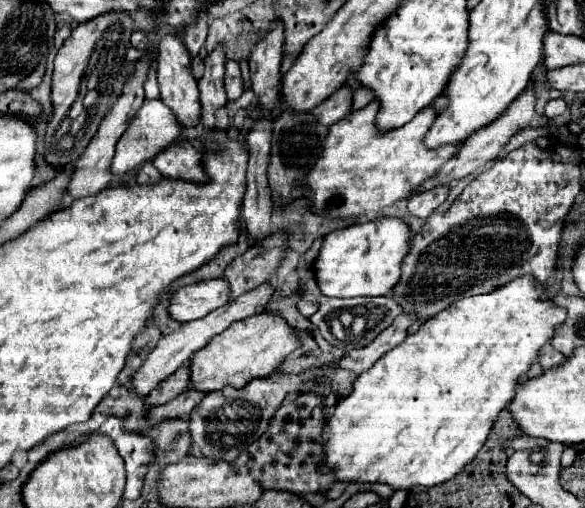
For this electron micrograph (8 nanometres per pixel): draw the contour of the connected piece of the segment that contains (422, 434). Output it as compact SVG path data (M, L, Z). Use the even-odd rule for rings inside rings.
M524 275L522 279L514 279L498 289L494 289L492 293L472 295L472 297L460 299L458 303L452 303L450 307L446 307L444 311L434 315L432 319L424 321L414 335L408 335L398 347L390 349L386 355L382 355L382 359L378 359L378 363L374 363L368 371L364 371L356 377L356 381L352 385L352 393L338 401L338 405L334 407L334 413L328 419L328 429L324 433L324 467L334 469L336 477L340 481L364 481L364 483L378 481L378 483L388 483L394 489L412 489L414 485L434 487L438 483L452 479L480 451L480 447L488 439L488 435L498 419L498 413L512 403L516 389L518 389L520 381L524 379L526 371L532 367L532 363L536 363L540 359L540 349L548 341L552 341L554 331L564 321L566 321L566 309L554 305L552 297L546 297L546 287L542 283L534 283L534 279L530 279L530 275L528 277Z

